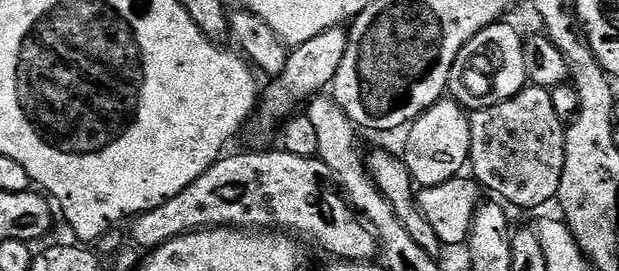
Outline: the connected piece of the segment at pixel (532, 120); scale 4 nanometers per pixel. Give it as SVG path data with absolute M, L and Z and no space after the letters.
M526 85L511 100L469 114L471 148L468 165L478 186L510 207L533 210L552 203L563 180L566 123L555 112L552 93L544 86Z

